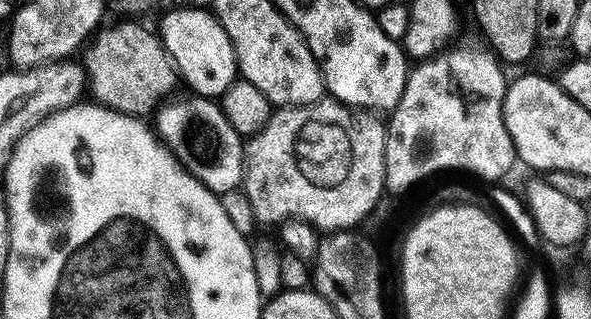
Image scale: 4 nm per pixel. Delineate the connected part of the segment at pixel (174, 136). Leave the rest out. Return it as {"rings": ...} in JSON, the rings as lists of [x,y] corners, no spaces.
{"rings":[[[176,97],[159,107],[157,133],[184,170],[215,194],[226,196],[243,186],[246,174],[245,140],[229,123],[220,103],[214,99],[190,97]]]}

